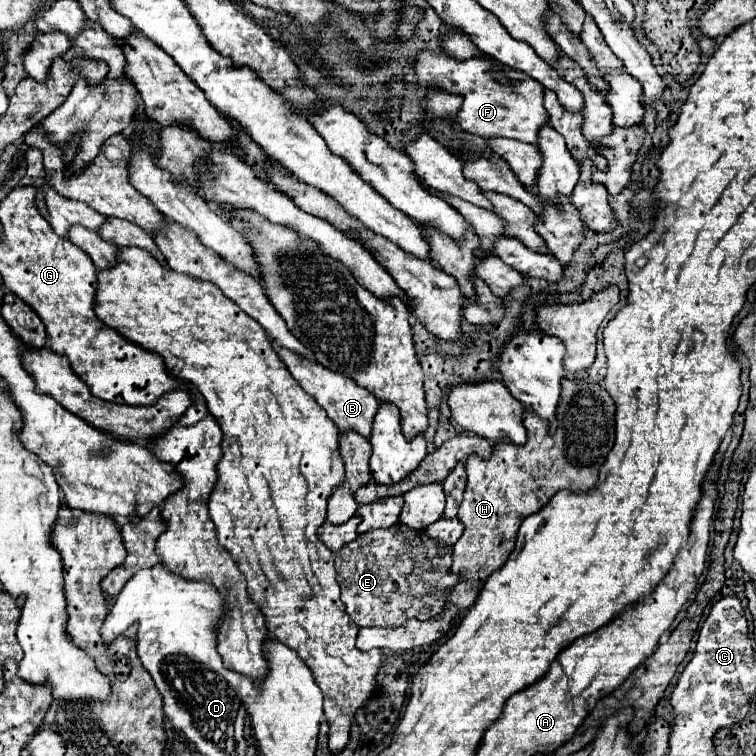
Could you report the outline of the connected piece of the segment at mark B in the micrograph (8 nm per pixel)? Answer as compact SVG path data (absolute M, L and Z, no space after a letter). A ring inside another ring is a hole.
M271 341L273 343L273 349L277 351L279 359L285 363L285 367L289 369L289 373L301 383L301 387L315 397L315 401L327 411L327 417L331 417L331 421L339 427L339 431L357 431L361 433L363 437L369 439L371 435L371 425L373 425L373 417L377 413L377 407L379 407L379 399L369 393L365 387L359 387L353 379L337 373L337 371L331 371L327 367L323 367L321 363L317 363L315 359L309 359L309 357L303 357L291 349L285 349L281 347L277 341Z

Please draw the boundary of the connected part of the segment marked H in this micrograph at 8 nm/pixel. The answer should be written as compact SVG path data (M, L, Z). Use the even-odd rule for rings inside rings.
M565 377L561 387L563 391L557 407L555 435L547 431L547 421L543 421L537 413L525 409L525 445L497 441L489 459L481 459L477 455L467 457L467 489L457 513L457 519L465 525L465 531L453 545L451 567L451 571L459 575L459 583L455 585L455 589L451 589L443 613L431 621L409 619L405 625L393 629L359 629L355 643L357 649L409 651L427 643L435 643L451 629L453 621L475 603L489 573L503 567L515 547L517 531L525 517L537 513L561 489L589 491L595 485L605 455L613 447L611 437L615 441L615 403L599 383L589 383L581 377Z

